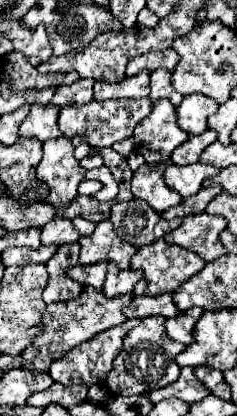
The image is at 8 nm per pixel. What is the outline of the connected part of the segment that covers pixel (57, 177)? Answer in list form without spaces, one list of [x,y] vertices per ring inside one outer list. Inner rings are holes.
[[[61,136],[55,140],[47,140],[47,144],[43,144],[39,176],[51,188],[45,202],[61,208],[77,196],[77,186],[81,180],[103,174],[99,170],[81,168],[77,158],[73,156],[71,140],[67,136]]]

